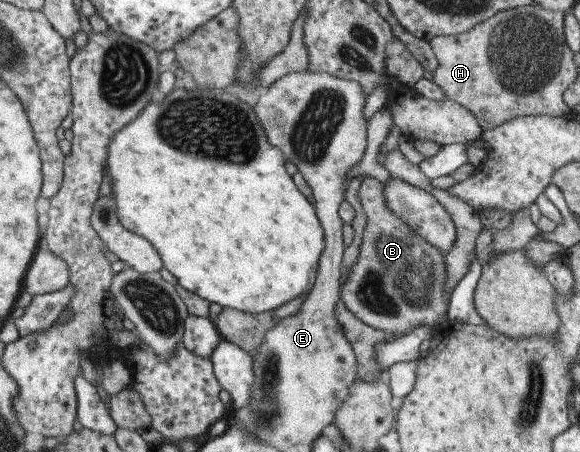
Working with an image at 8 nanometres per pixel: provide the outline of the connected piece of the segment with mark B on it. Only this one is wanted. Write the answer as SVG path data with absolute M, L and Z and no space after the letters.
M373 177L366 178L360 188L360 199L363 203L365 212L367 213L367 226L364 232L363 244L359 253L357 262L353 265L348 279L342 284L342 302L353 313L356 314L363 322L369 326L375 327L381 331L391 333L393 336L403 336L411 334L415 329L422 328L423 325L431 325L438 327L442 322L443 317L448 316L448 308L450 307L450 299L446 298L446 255L439 250L435 245L429 243L426 238L418 235L410 226L401 219L390 207L387 206L386 188L379 179Z

